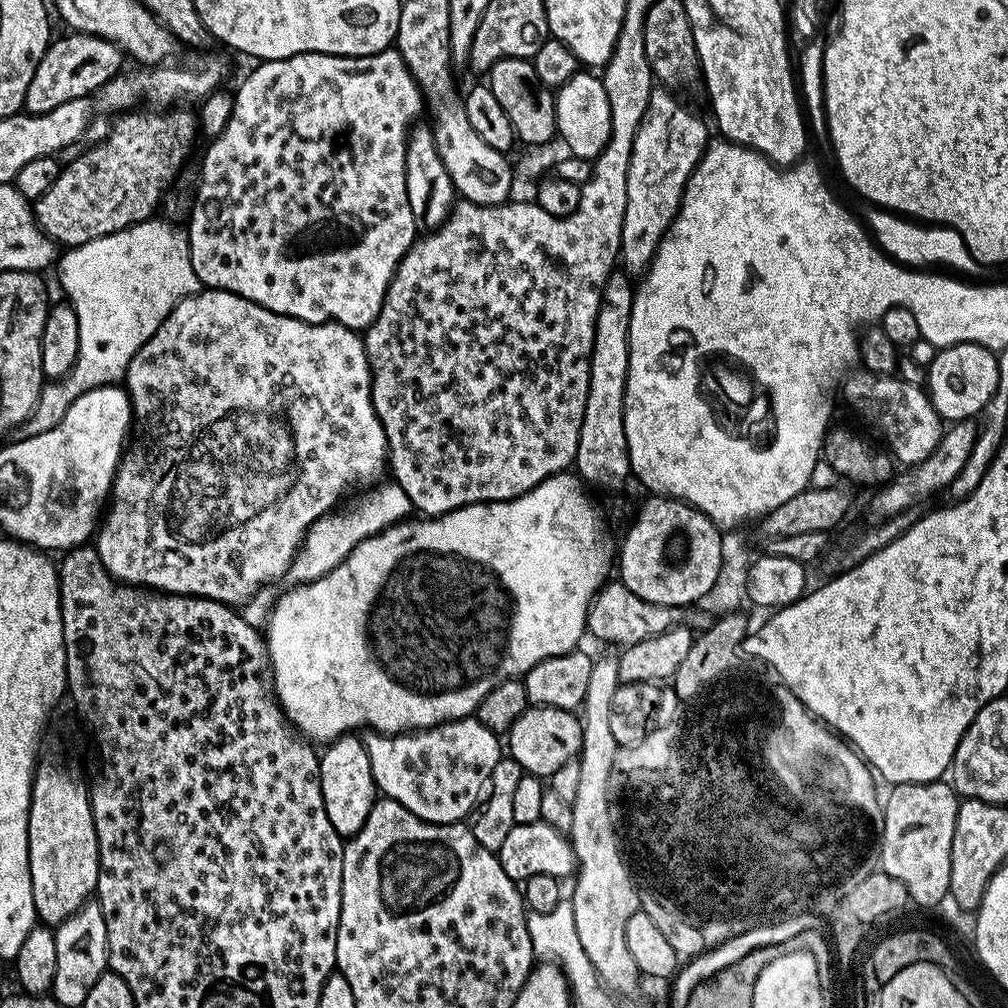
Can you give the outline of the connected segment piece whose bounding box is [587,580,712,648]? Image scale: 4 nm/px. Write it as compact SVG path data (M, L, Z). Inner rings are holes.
M612 580L605 583L589 605L587 631L590 636L625 648L645 641L646 638L656 637L682 623L701 632L709 627L711 621L709 614L697 608L684 609L679 605L646 602L618 580Z

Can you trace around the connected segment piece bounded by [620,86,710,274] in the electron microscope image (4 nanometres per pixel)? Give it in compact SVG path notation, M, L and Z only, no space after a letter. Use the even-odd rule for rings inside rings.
M653 87L650 106L638 126L626 182L626 218L622 222L620 260L623 271L643 274L660 240L680 209L688 179L708 148L710 135L704 120L695 116L667 87Z

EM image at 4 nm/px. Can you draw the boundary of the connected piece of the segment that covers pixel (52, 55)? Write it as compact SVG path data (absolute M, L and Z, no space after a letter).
M72 32L67 35L61 40L59 38L53 39L42 54L42 58L38 62L38 70L34 70L34 78L30 78L30 87L26 90L23 106L25 113L34 116L46 114L66 102L74 102L83 96L92 96L106 81L111 80L121 71L120 63L125 63L126 57L116 44L111 44L109 40L103 40L85 32Z

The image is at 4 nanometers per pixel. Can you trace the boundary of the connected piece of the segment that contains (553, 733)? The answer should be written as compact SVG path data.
M529 706L506 733L506 752L520 763L525 773L551 778L566 762L577 759L582 746L584 726L581 717L567 708Z

